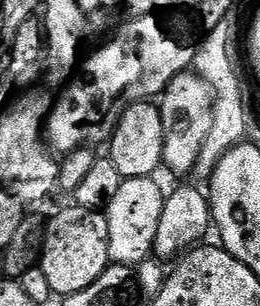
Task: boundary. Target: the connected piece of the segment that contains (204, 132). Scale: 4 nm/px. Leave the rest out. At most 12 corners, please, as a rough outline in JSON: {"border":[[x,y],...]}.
{"border":[[194,70],[160,97],[162,163],[191,175],[213,126],[214,94]]}

